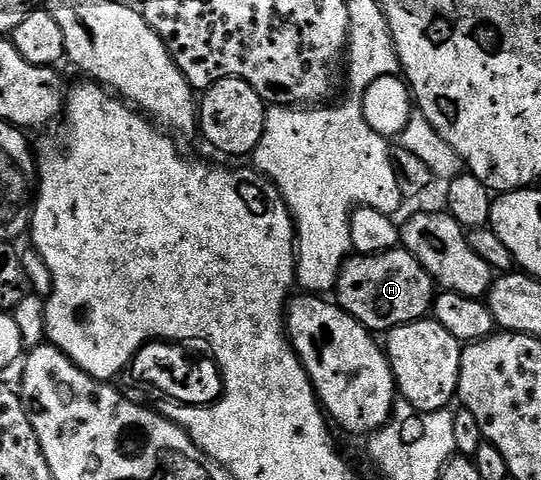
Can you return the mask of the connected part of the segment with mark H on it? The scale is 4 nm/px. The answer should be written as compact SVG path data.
M407 249L347 257L338 272L336 304L371 331L389 331L404 323L421 321L433 310L436 282Z

